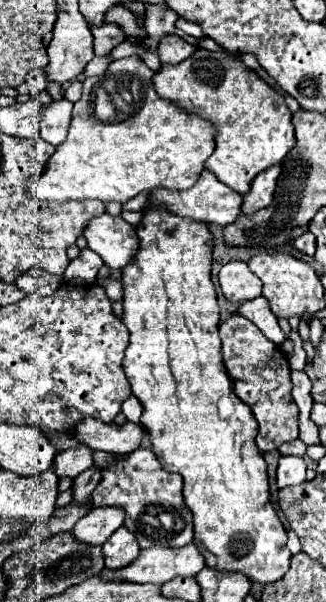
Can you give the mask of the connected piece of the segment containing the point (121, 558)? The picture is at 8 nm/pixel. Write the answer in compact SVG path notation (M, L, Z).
M119 527L105 543L103 543L103 555L105 555L105 567L107 569L123 569L131 561L137 559L141 547L137 545L135 535L127 527Z

